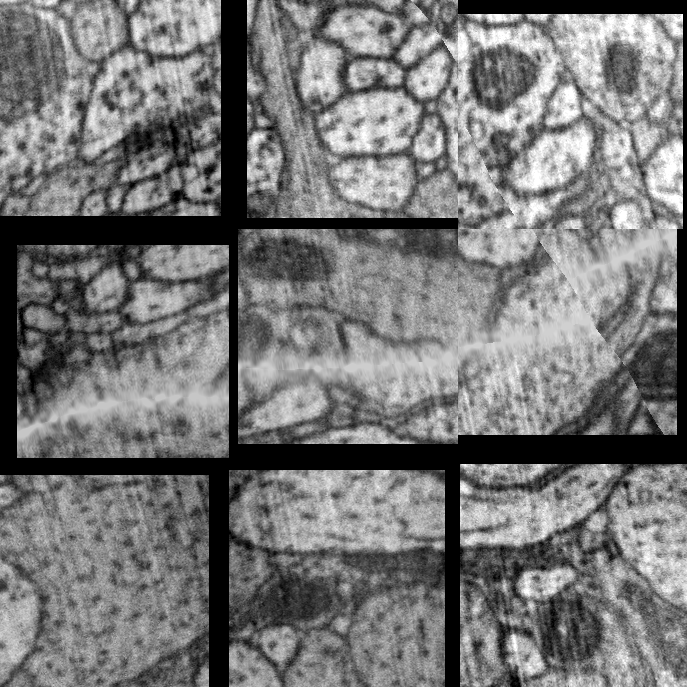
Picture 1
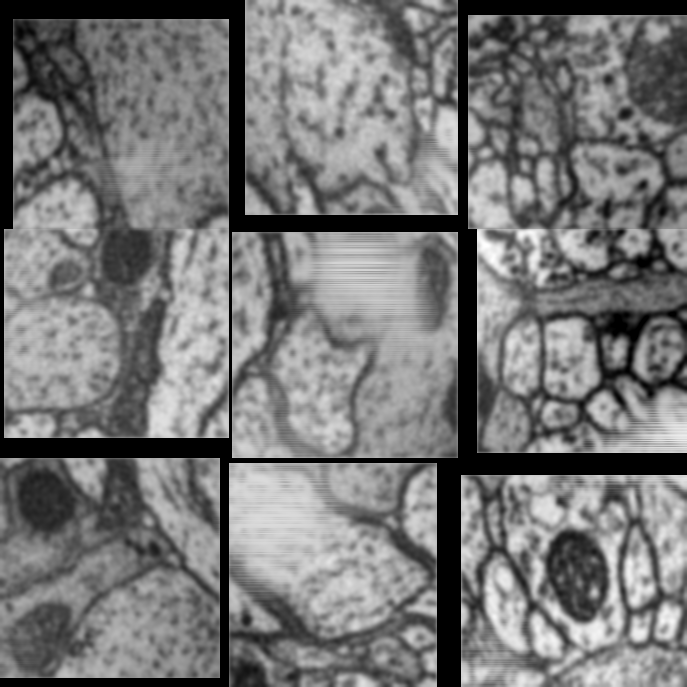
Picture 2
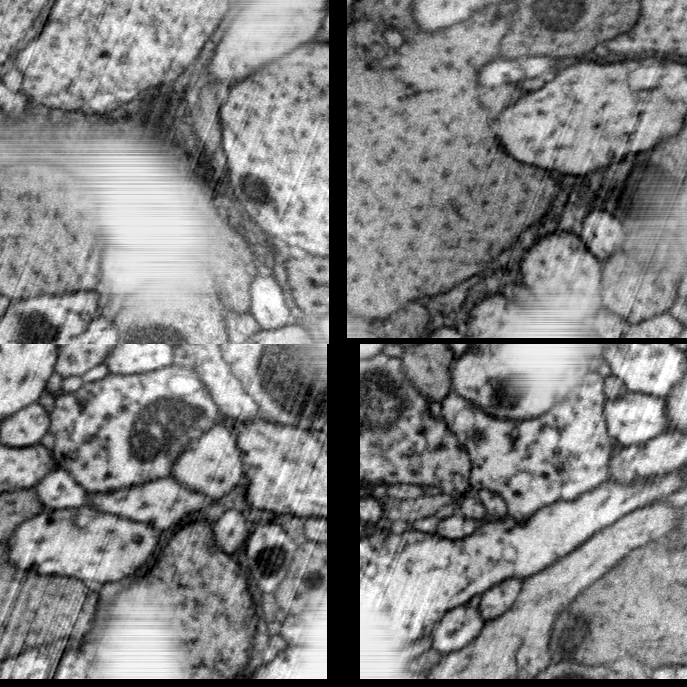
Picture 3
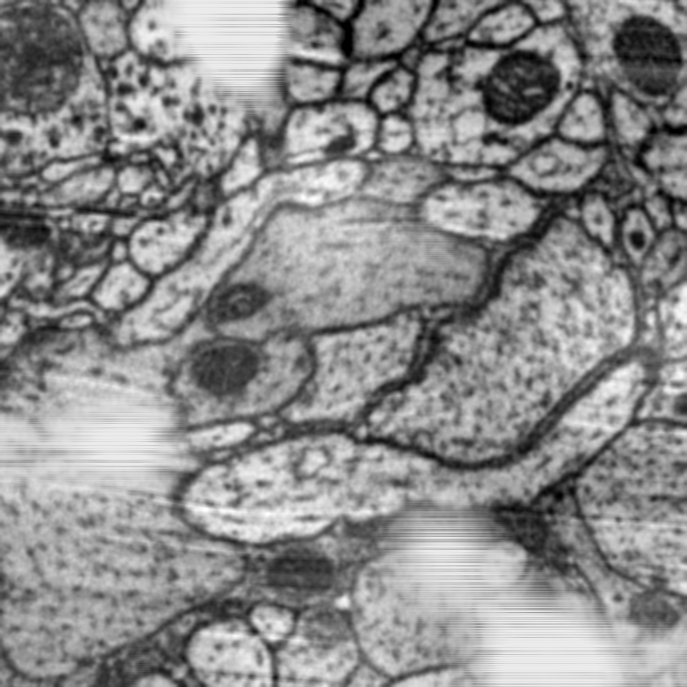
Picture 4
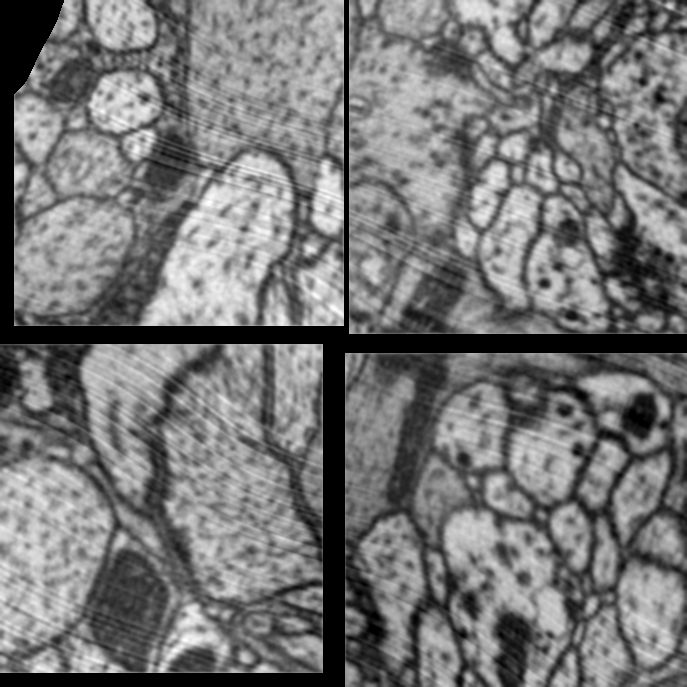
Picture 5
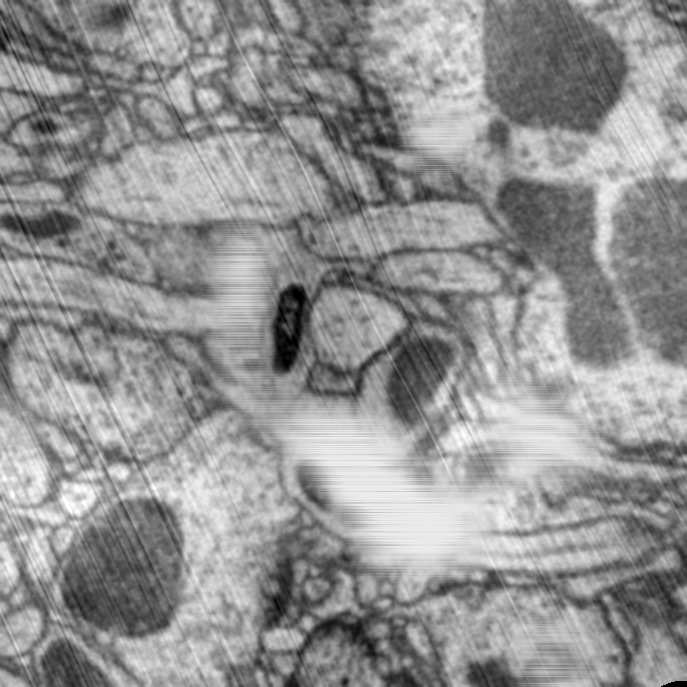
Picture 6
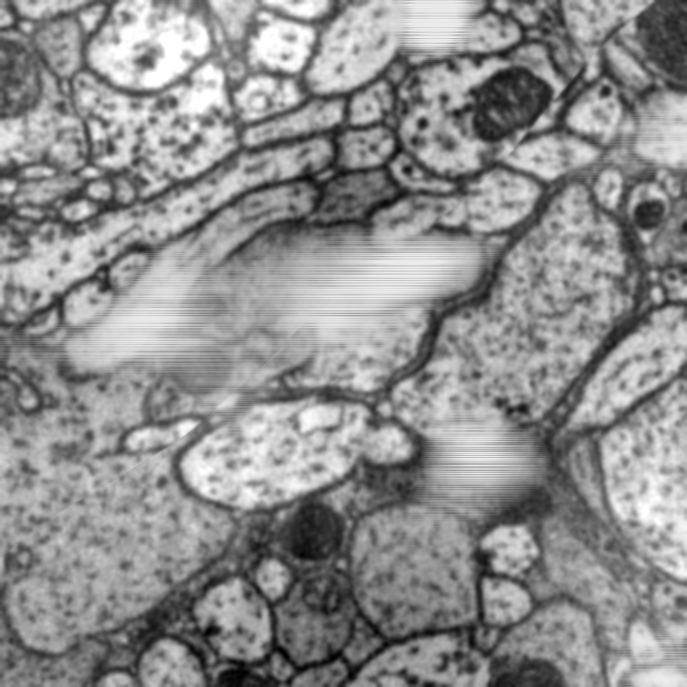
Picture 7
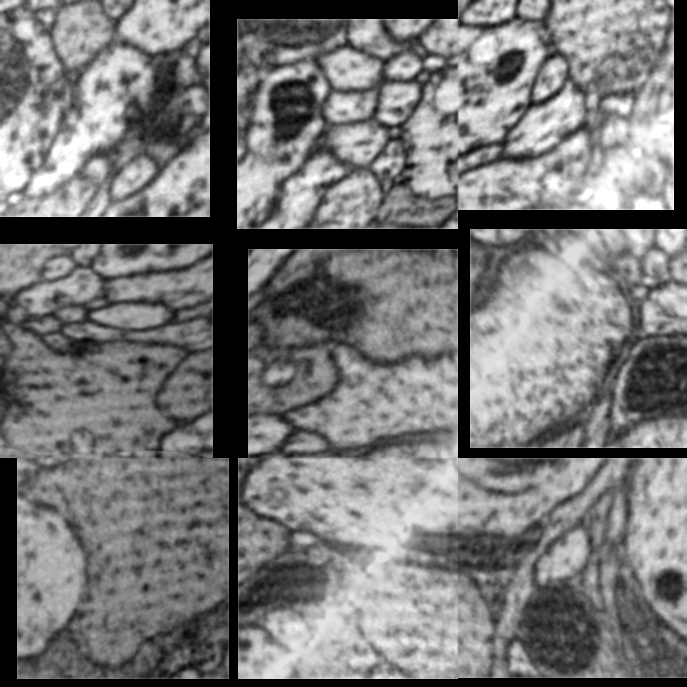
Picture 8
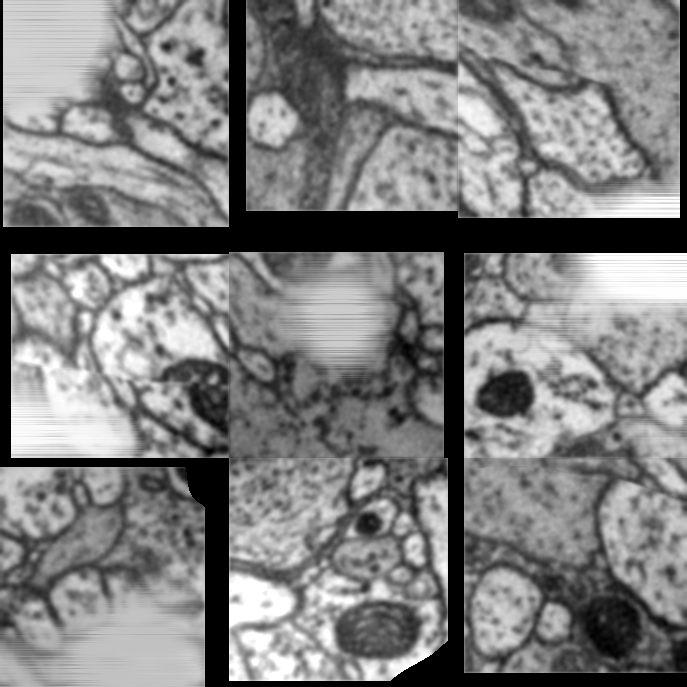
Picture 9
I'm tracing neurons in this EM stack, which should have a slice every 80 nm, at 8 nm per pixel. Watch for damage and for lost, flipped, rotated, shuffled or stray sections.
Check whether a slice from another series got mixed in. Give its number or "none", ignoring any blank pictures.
6

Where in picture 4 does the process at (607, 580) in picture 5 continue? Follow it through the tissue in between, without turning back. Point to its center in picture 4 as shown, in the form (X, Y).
(360, 77)

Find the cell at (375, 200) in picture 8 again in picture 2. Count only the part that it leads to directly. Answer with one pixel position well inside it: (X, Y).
(520, 362)

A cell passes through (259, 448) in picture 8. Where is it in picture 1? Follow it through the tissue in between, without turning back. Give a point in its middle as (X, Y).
(298, 405)

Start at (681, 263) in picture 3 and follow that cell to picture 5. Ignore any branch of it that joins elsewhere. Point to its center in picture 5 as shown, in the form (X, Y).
(83, 163)

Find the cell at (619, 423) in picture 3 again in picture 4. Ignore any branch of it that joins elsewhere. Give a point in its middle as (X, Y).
(304, 83)

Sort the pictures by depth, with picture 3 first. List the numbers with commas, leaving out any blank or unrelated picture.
3, 7, 9, 4, 2, 1, 5, 8

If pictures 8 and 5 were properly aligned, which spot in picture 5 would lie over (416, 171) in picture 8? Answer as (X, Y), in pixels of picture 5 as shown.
(478, 524)

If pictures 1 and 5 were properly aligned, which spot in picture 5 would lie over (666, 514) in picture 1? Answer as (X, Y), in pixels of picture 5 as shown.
(57, 529)

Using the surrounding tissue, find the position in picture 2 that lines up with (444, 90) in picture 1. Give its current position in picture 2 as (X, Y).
(597, 431)

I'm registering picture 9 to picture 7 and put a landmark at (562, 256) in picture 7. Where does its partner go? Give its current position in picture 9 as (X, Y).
(296, 482)

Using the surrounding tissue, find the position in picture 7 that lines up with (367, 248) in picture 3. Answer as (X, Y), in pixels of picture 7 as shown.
(37, 584)

